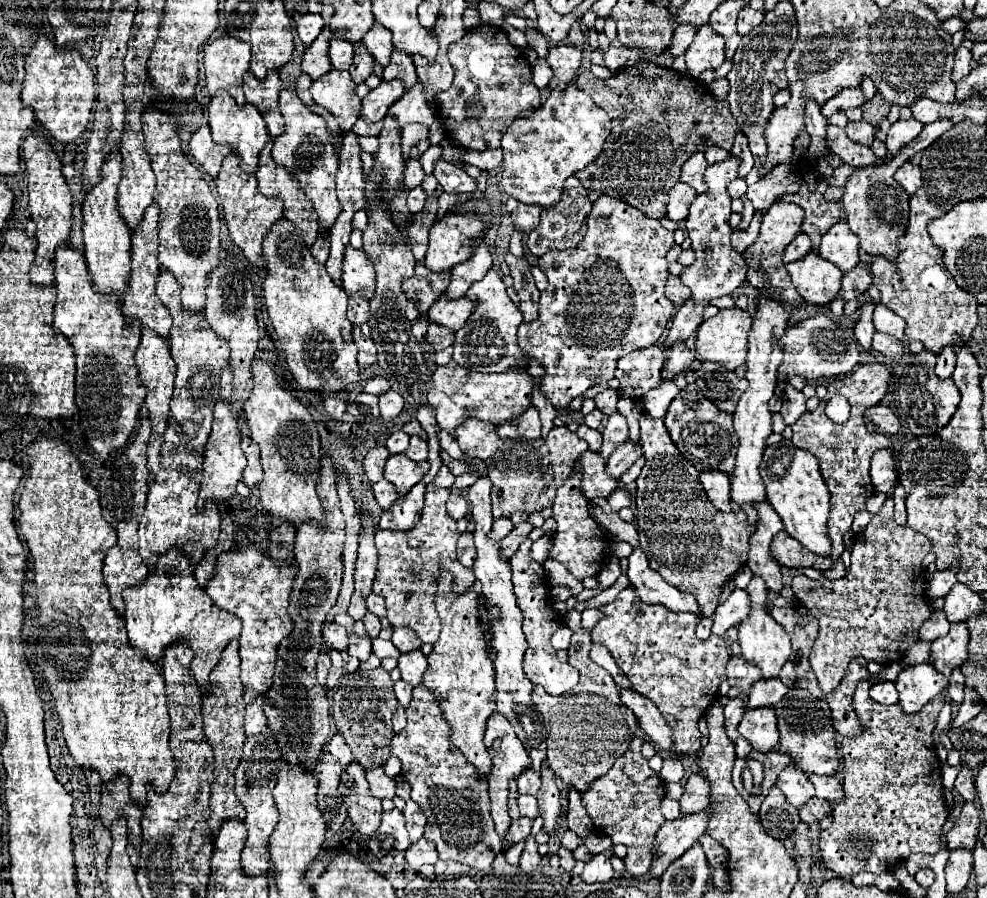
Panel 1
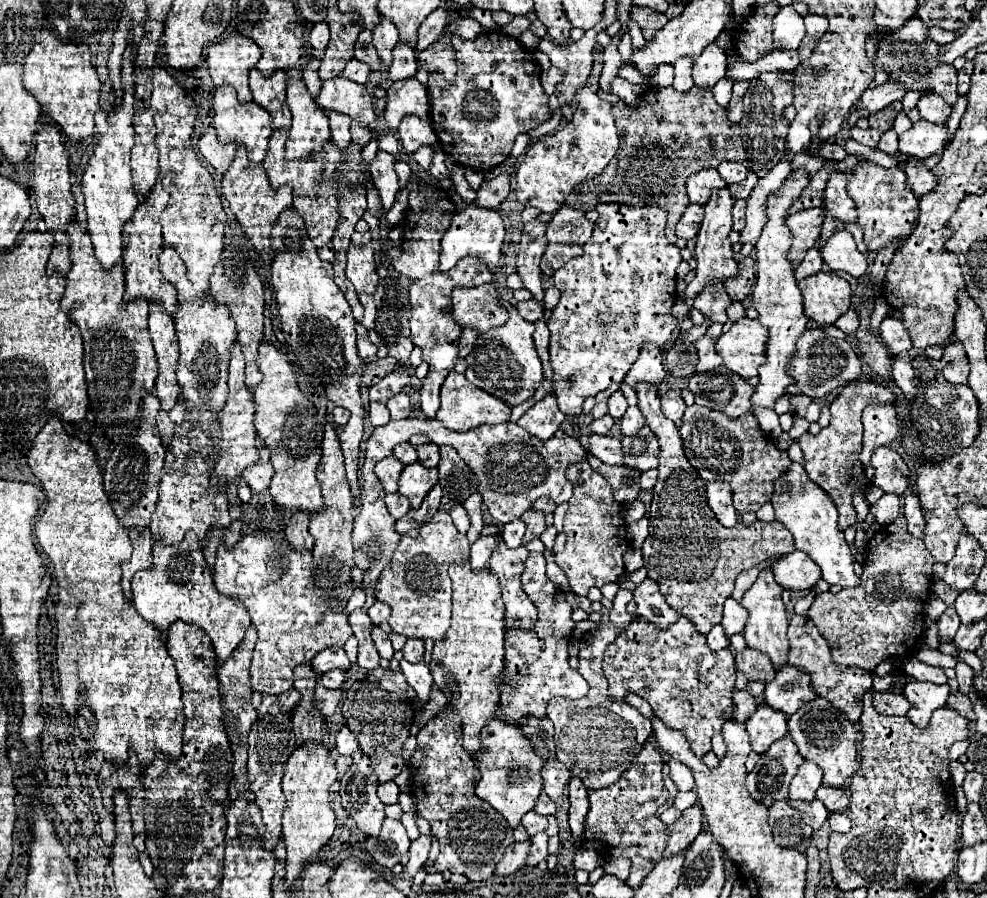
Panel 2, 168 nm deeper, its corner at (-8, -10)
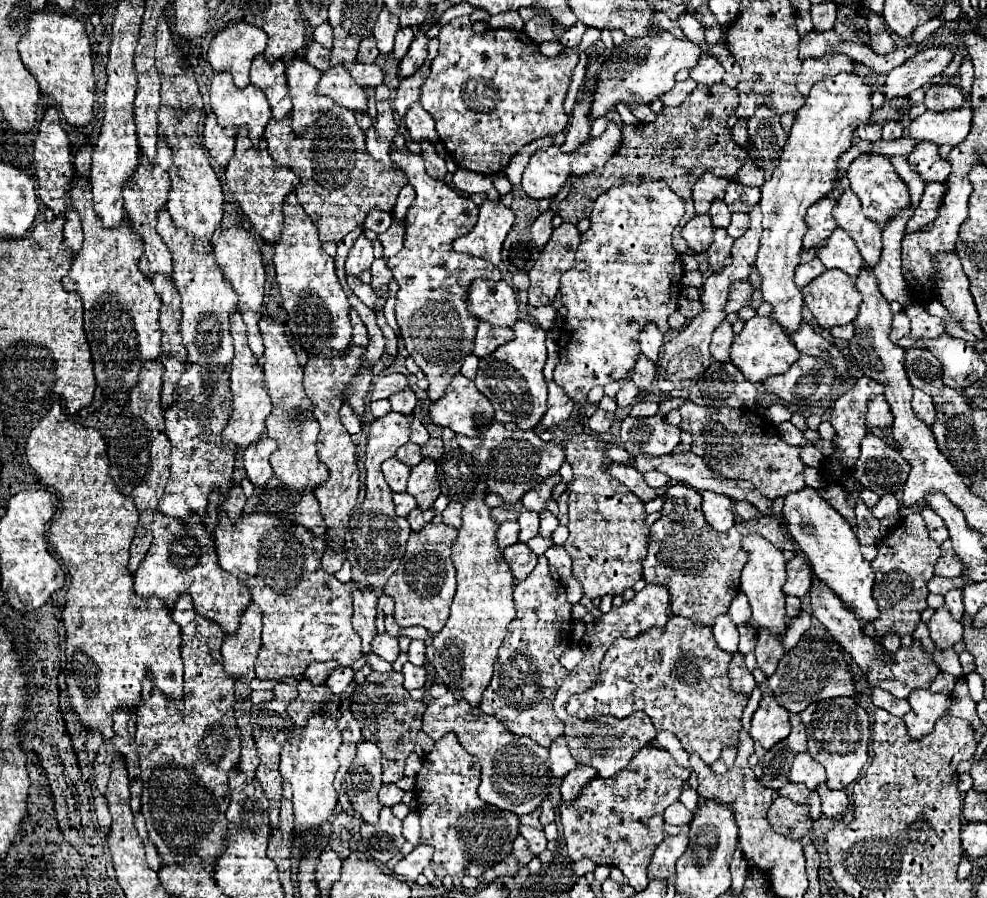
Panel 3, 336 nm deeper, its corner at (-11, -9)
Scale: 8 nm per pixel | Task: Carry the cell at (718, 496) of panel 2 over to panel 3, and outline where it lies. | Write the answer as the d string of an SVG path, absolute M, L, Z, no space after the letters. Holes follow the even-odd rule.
M705 491L703 495L703 513L705 521L715 529L715 531L729 531L735 525L735 511L733 511L733 501L725 495Z

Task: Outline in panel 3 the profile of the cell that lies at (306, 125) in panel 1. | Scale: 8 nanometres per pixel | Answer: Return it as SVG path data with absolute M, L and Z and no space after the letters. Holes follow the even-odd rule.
M299 55L293 57L291 65L287 67L287 81L289 81L289 95L293 99L291 119L293 119L293 131L301 133L311 125L321 111L329 109L333 101L325 95L317 93L321 71L309 65L305 59L299 59Z

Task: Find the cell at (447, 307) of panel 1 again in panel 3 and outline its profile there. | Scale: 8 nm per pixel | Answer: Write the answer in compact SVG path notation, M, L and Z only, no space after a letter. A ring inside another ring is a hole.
M475 279L469 289L469 311L491 325L513 327L519 319L517 299L511 285L501 281Z

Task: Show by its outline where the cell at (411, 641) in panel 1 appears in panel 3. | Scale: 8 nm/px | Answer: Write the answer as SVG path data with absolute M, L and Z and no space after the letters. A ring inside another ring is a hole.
M411 641L407 655L409 655L409 661L413 665L425 665L427 663L427 657L425 657L425 641Z

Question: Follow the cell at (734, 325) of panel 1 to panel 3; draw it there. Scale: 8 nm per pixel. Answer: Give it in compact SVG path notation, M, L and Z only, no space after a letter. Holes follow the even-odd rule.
M755 315L753 319L745 323L743 331L735 335L735 341L731 345L731 363L739 367L745 379L753 383L761 383L763 379L771 375L785 373L797 359L799 359L799 351L795 349L791 339L785 335L785 331L777 327L777 323L773 323L773 317Z

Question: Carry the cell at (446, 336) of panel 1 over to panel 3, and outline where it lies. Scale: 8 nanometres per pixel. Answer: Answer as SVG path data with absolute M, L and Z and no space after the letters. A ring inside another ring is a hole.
M479 321L473 353L477 357L485 357L485 355L493 353L497 347L501 347L501 343L507 343L509 339L513 339L513 329L509 329L509 327L497 327L497 325Z

